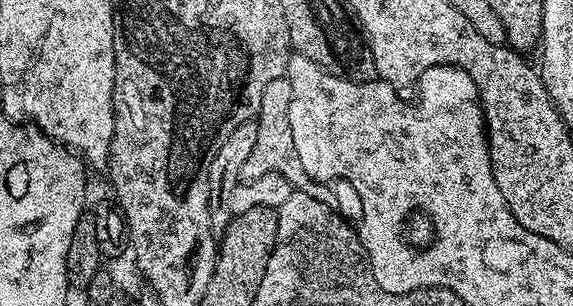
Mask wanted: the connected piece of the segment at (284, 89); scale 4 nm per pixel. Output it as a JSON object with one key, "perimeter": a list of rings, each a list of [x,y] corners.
{"perimeter":[[[287,76],[274,79],[269,83],[266,91],[262,91],[262,107],[257,111],[254,118],[256,125],[256,142],[248,149],[248,158],[240,164],[238,174],[241,182],[253,181],[262,175],[277,173],[289,181],[293,190],[314,195],[314,199],[331,202],[332,193],[327,189],[327,184],[321,183],[312,177],[302,167],[302,159],[298,159],[298,151],[294,147],[294,131],[290,131],[290,103],[292,102],[292,88]]]}

